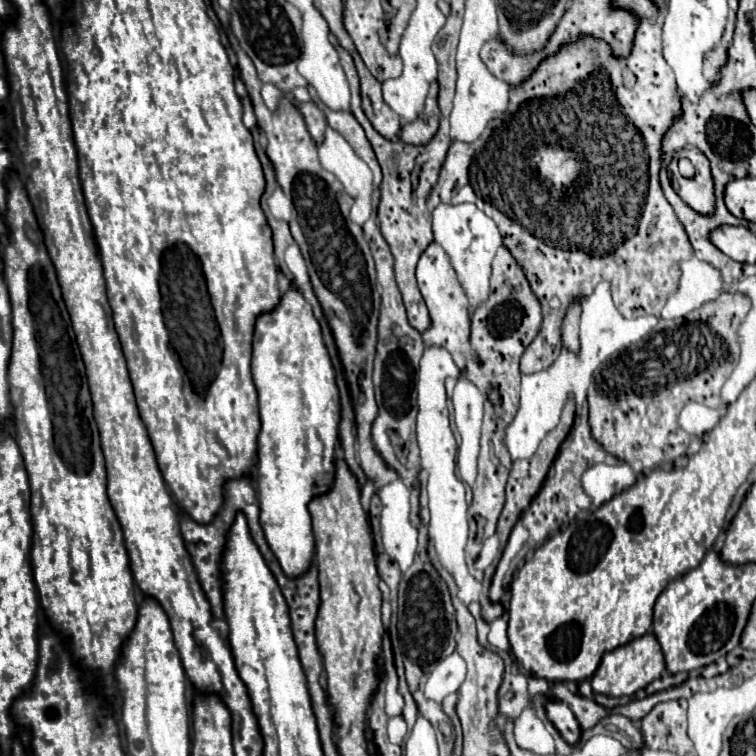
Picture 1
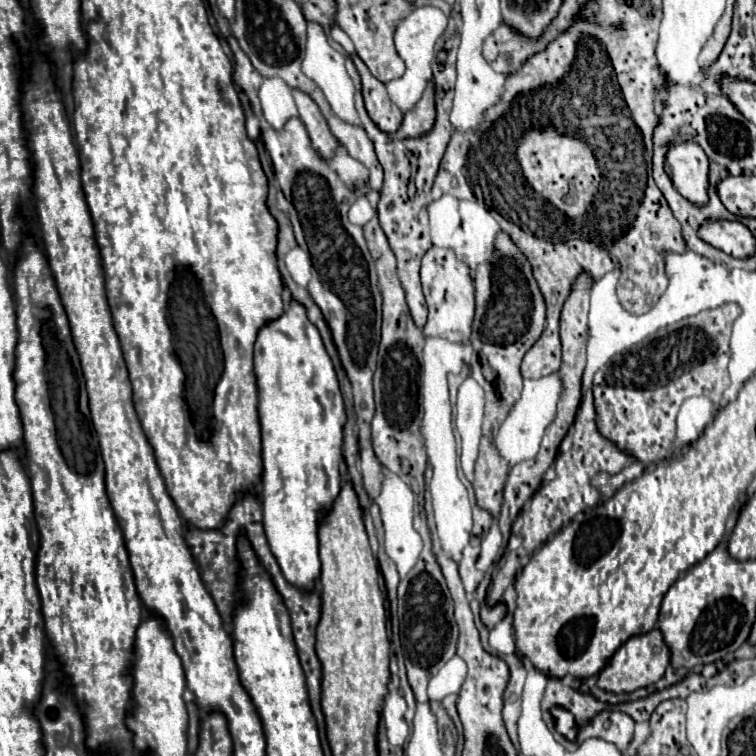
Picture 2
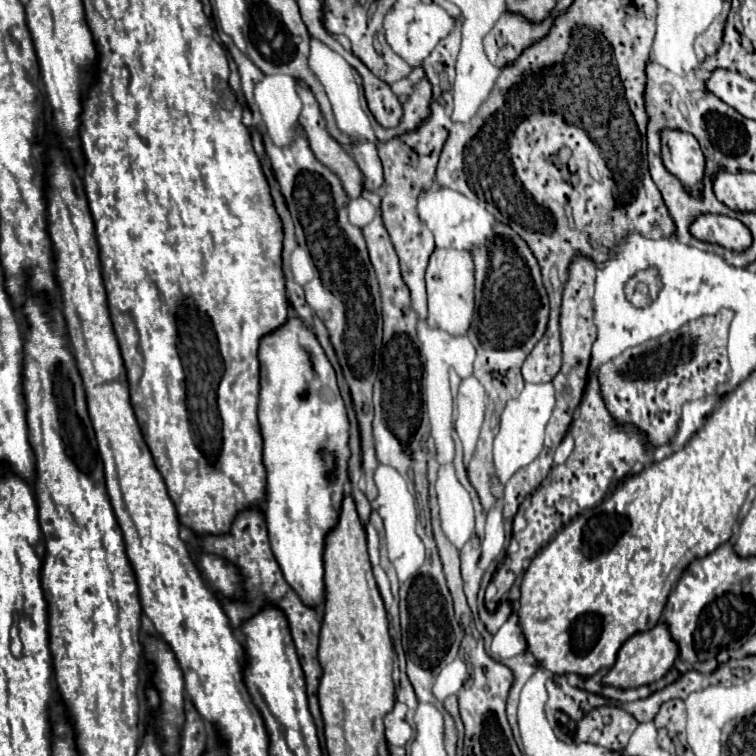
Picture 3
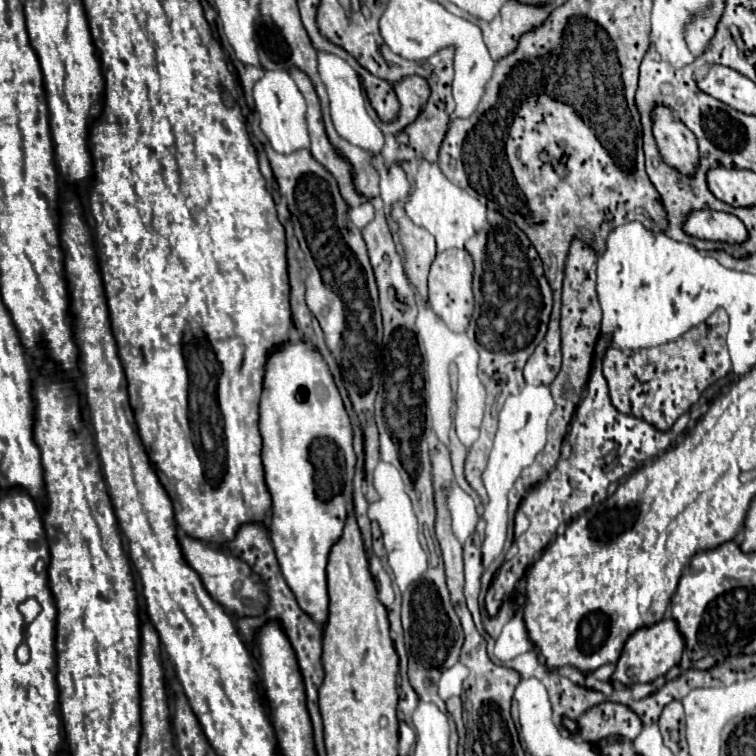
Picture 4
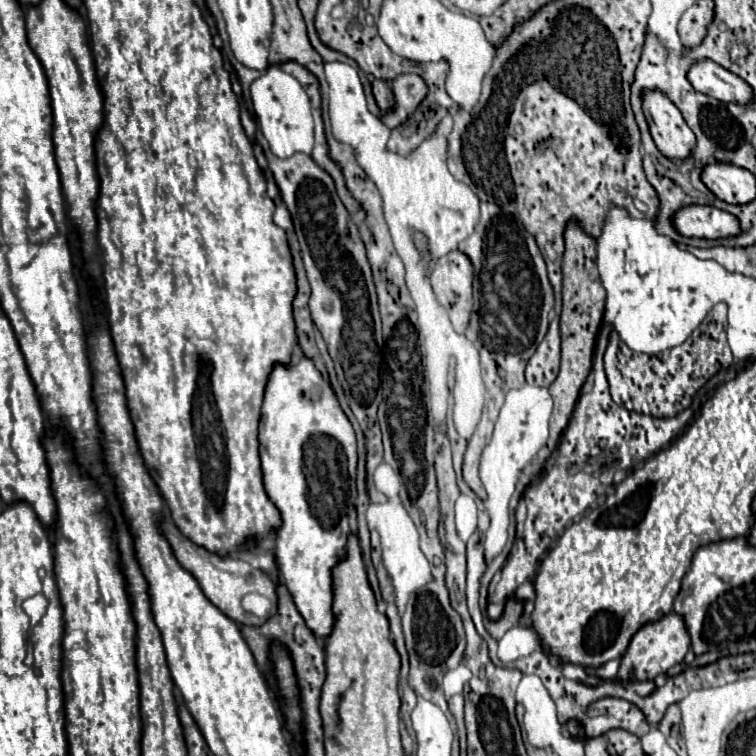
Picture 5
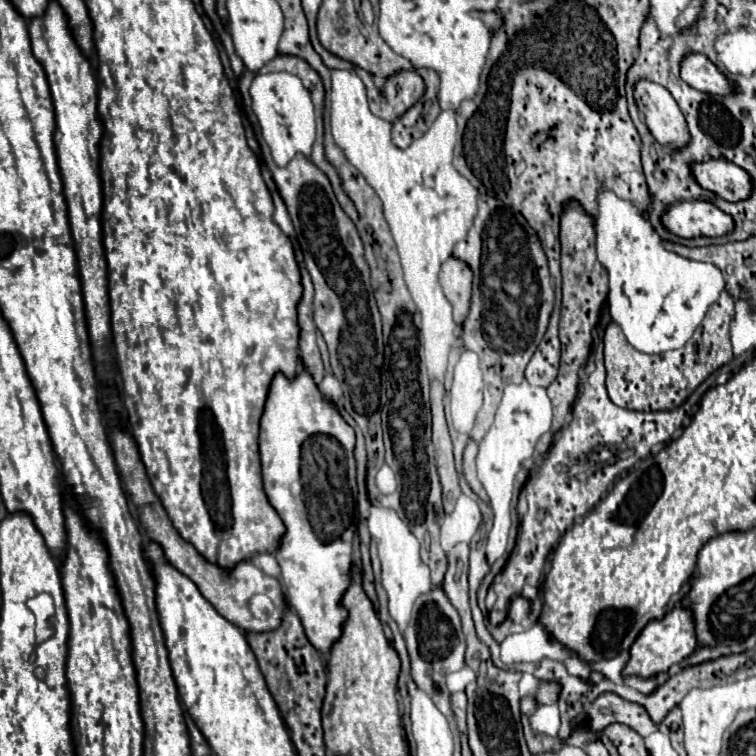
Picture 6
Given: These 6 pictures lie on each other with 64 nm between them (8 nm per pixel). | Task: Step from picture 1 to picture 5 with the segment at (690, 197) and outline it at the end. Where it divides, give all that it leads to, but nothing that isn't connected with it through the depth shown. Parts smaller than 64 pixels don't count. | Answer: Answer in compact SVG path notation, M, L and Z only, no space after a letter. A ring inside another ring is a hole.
M646 90L642 92L642 110L658 150L670 160L688 156L696 138L676 104L660 90Z

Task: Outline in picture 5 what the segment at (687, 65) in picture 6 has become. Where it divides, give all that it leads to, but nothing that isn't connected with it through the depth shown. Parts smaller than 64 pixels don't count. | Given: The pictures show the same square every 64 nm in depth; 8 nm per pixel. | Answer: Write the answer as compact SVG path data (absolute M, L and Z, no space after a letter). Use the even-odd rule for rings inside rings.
M708 58L694 62L690 66L686 78L694 86L694 90L708 94L722 102L744 104L752 98L752 90L748 88L748 84L742 78L724 70L722 66L718 66L716 62L712 62Z

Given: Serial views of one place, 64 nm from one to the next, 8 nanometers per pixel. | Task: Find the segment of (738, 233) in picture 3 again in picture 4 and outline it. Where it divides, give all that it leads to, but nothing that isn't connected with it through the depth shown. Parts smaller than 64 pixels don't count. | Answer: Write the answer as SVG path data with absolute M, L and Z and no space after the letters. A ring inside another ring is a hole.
M694 210L686 216L682 228L688 236L714 242L736 244L748 238L744 224L736 216L718 210Z

